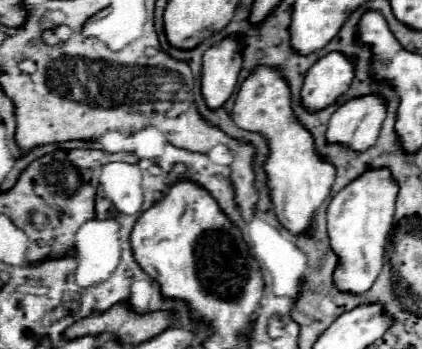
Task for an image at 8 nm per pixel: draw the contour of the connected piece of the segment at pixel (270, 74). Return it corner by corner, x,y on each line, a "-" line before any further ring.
253,68
253,72
241,82
231,114
239,128
263,132
267,136
271,144
271,156
265,164
265,170
269,174
277,220
293,234
305,232
317,208
329,196
335,180
335,166
329,158
319,156
313,134
295,116
287,78
281,76
277,68

